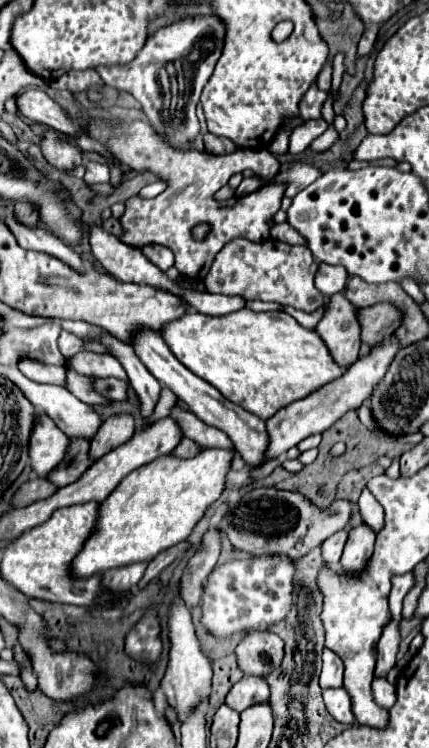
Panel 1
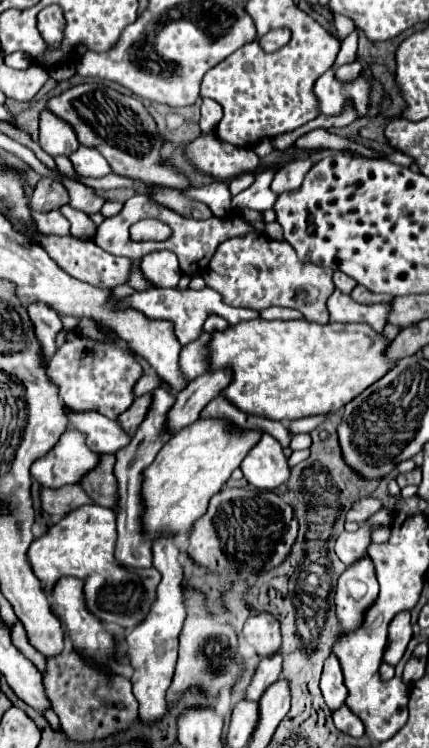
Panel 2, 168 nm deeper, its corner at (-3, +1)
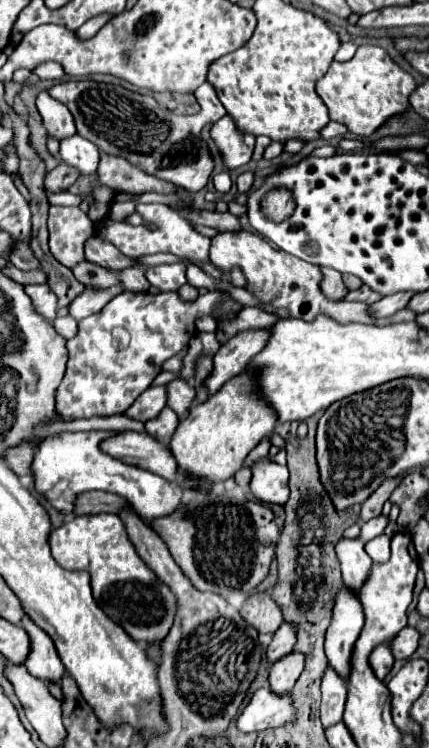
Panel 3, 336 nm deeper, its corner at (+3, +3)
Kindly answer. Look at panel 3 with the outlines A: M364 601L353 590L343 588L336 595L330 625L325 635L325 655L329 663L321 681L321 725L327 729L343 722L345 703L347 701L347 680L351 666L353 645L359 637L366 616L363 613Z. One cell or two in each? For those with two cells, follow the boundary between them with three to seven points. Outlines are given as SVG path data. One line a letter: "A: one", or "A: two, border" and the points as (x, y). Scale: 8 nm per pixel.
A: two, border (328, 666), (337, 673), (346, 682)

